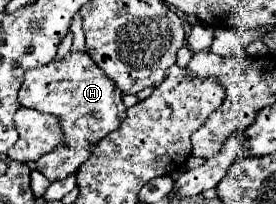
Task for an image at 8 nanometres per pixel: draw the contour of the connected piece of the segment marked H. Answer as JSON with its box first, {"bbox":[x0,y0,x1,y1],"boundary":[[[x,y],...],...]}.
{"bbox":[19,52,127,182],"boundary":[[[69,52],[61,60],[51,60],[45,66],[27,70],[25,82],[19,90],[21,106],[57,116],[64,133],[63,142],[37,160],[37,170],[51,182],[77,172],[77,168],[89,158],[91,146],[117,130],[125,120],[127,108],[121,98],[121,90],[105,76],[87,52]]]}

